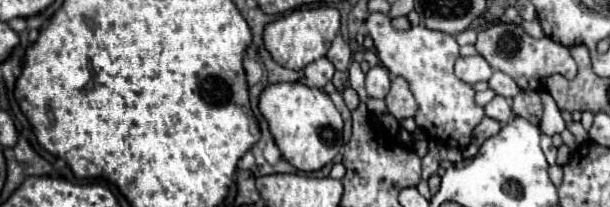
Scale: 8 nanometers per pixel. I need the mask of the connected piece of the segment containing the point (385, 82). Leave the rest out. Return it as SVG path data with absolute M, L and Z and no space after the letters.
M377 65L377 67L369 69L369 73L365 77L365 89L367 89L369 97L383 99L389 93L389 85L391 85L389 71L383 65Z

